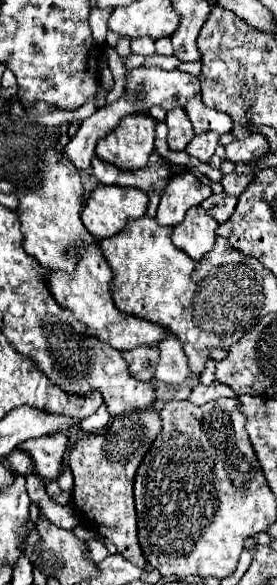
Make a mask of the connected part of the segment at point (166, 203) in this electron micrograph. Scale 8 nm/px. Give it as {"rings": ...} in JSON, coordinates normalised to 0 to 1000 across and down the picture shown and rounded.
{"rings":[[[664,291],[614,304],[614,315],[585,328],[563,376],[585,386],[635,386],[671,369],[679,356],[715,352],[765,332],[758,318],[736,318],[693,294]]]}

